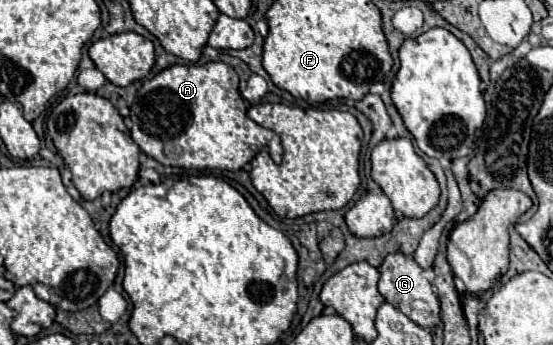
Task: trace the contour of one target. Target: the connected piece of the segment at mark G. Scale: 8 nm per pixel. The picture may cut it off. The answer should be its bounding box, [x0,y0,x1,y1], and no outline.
[379,253,441,329]

